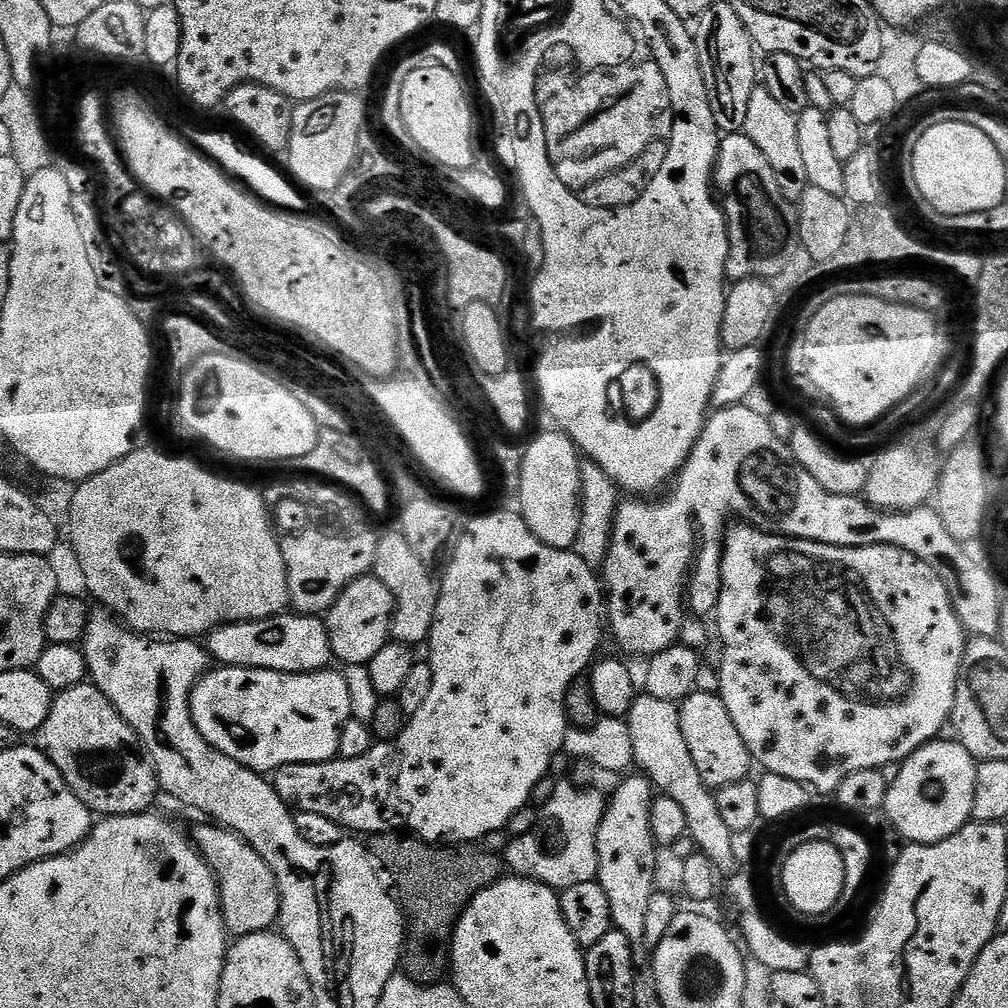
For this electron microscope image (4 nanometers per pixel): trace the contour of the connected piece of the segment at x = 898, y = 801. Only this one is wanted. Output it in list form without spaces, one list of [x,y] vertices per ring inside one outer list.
[[[937,738],[924,744],[914,754],[910,754],[899,765],[900,773],[891,777],[884,803],[883,815],[888,815],[888,824],[900,834],[905,841],[913,844],[937,844],[953,836],[958,830],[972,820],[974,810],[974,782],[976,781],[977,759],[955,739]]]

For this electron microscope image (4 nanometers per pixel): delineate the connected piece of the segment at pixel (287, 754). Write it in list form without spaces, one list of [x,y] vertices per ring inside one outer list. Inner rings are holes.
[[[213,667],[197,680],[196,686],[192,690],[192,721],[194,722],[194,726],[198,726],[198,734],[202,734],[202,738],[206,738],[206,742],[210,746],[214,746],[222,754],[234,758],[234,762],[238,762],[242,766],[246,766],[250,770],[261,774],[271,774],[276,769],[282,766],[290,766],[291,764],[321,764],[327,760],[337,759],[340,751],[342,726],[346,726],[346,722],[353,715],[352,692],[348,689],[347,682],[338,673],[332,671],[275,672],[274,670],[266,670],[265,668]]]

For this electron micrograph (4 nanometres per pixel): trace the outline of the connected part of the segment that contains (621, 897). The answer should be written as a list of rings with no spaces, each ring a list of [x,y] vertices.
[[[644,774],[625,775],[620,785],[607,797],[607,806],[596,836],[596,857],[598,858],[598,883],[606,890],[610,901],[612,926],[615,931],[628,936],[633,946],[644,943],[646,934],[646,910],[650,898],[657,891],[656,851],[658,845],[652,837],[650,814],[654,789],[652,781]]]

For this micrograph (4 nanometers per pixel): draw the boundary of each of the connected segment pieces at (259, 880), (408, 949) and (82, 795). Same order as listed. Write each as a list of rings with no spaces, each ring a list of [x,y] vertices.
[[[204,823],[208,824],[197,826],[196,836],[194,832],[194,843],[216,876],[225,929],[236,938],[269,931],[280,918],[280,891],[275,874],[243,838],[215,823]]]
[[[385,830],[367,841],[368,857],[378,874],[378,882],[390,893],[400,906],[406,921],[406,939],[402,953],[402,972],[419,984],[438,984],[445,979],[450,968],[452,936],[469,902],[481,888],[489,888],[501,879],[500,860],[492,852],[483,852],[480,846],[441,846],[430,844],[415,835],[399,836]]]
[[[85,682],[55,693],[46,722],[34,733],[34,744],[92,813],[104,818],[137,816],[155,805],[156,792],[161,791],[156,768],[135,730],[95,684]]]

